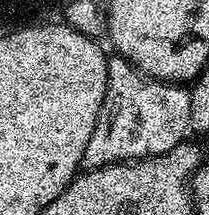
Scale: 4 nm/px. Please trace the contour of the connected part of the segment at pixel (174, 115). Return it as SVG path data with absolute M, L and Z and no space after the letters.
M115 54L107 61L107 89L93 134L83 151L88 169L128 160L160 156L184 143L189 136L190 94L184 85L169 84L144 76L124 56Z

